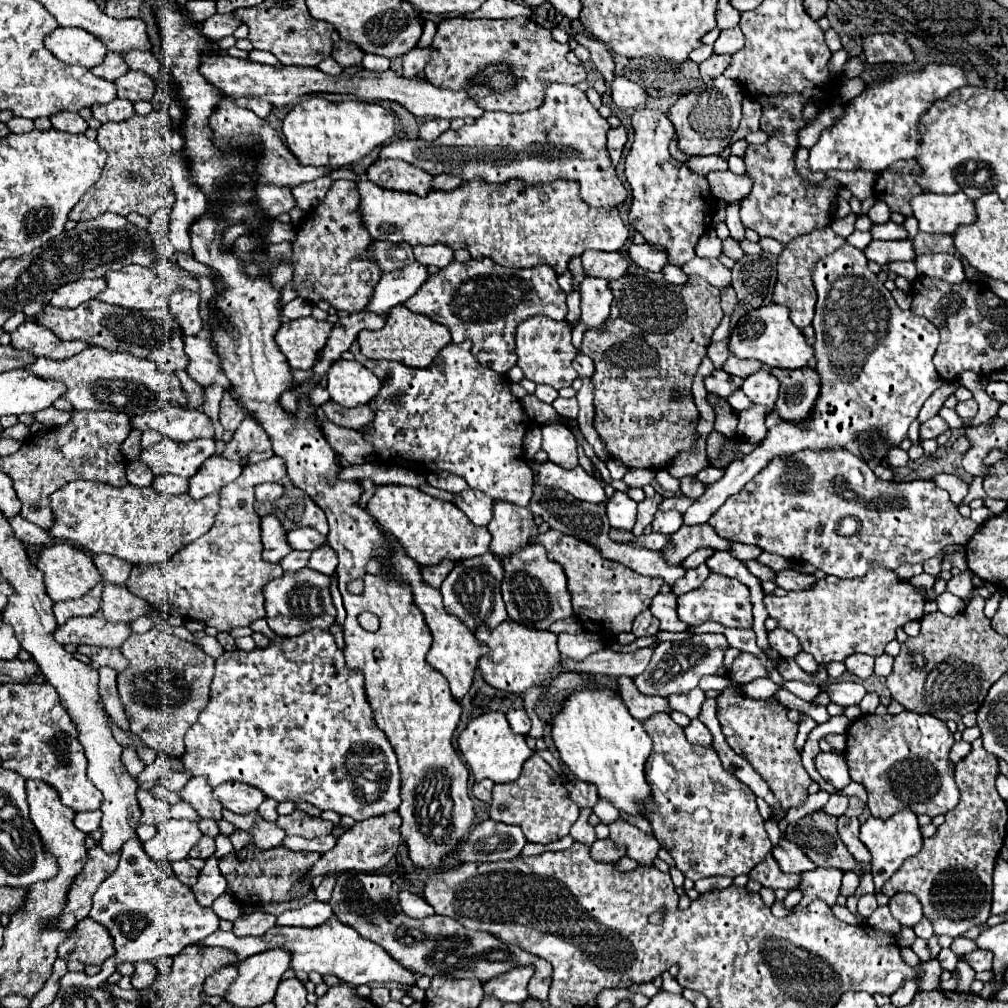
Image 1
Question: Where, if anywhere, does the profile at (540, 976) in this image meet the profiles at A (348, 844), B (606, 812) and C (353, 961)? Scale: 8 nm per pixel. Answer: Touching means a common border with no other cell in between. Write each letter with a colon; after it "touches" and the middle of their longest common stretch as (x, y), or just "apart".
A: touches (359, 871)
B: apart
C: touches (375, 943)

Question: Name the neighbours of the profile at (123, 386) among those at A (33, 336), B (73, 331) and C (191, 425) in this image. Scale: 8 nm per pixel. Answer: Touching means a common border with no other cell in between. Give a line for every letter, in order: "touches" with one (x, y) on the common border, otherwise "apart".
A: touches (65, 358)
B: touches (134, 356)
C: touches (151, 411)

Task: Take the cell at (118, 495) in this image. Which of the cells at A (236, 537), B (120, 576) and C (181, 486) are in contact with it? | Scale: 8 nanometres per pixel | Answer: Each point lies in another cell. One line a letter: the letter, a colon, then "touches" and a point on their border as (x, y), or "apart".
A: touches (207, 530)
B: touches (116, 556)
C: touches (167, 493)

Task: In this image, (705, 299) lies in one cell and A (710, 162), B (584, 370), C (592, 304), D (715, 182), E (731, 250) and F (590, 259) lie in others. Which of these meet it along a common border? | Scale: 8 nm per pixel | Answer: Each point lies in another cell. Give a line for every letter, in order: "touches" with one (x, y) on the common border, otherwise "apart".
A: apart
B: touches (592, 360)
C: touches (610, 309)
D: apart
E: apart
F: touches (618, 277)

